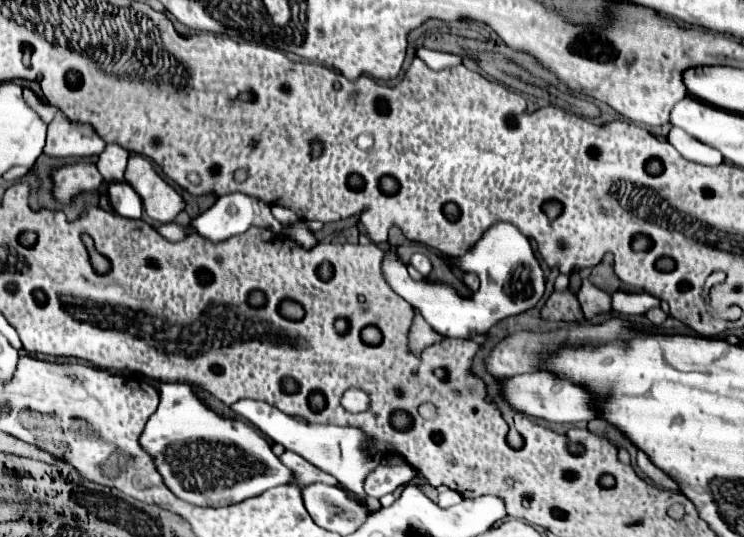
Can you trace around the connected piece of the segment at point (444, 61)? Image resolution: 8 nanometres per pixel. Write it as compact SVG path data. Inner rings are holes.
M419 49L417 55L433 69L433 71L439 71L439 69L447 69L447 67L453 67L453 65L459 65L461 63L461 57L459 55L451 55L451 53L441 53L441 51L431 51L431 49Z

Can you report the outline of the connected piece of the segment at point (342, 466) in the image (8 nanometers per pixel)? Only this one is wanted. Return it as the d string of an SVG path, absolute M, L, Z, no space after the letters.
M243 399L231 405L241 417L245 417L251 425L255 425L263 435L271 441L281 443L287 451L293 451L307 459L311 465L319 467L321 471L333 475L339 483L361 483L365 471L373 471L379 465L379 459L373 459L365 451L365 435L361 429L355 427L337 427L337 425L311 425L303 419L285 415L283 411L253 399Z

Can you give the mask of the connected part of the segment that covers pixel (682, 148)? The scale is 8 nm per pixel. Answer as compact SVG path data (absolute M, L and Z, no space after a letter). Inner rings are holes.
M679 127L671 129L669 143L689 161L695 161L695 163L701 163L701 165L719 165L719 163L723 163L723 155L715 147L709 147L709 145L697 141L695 137L691 137L689 133L685 133Z

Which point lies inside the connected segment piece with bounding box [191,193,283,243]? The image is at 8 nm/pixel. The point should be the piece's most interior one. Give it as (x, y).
(233, 214)

